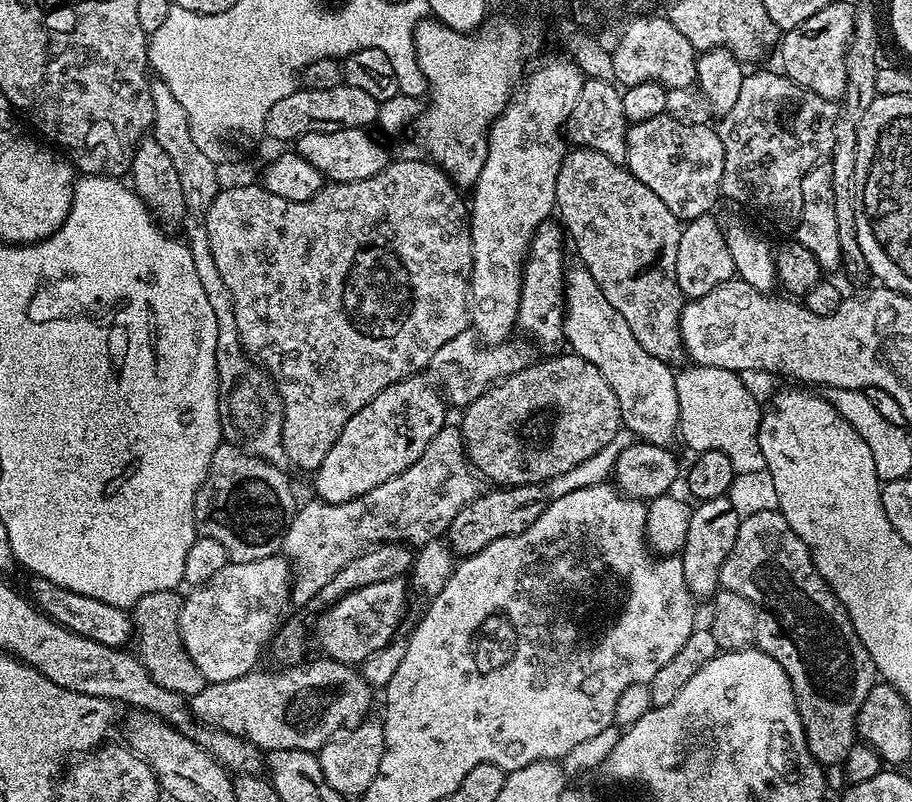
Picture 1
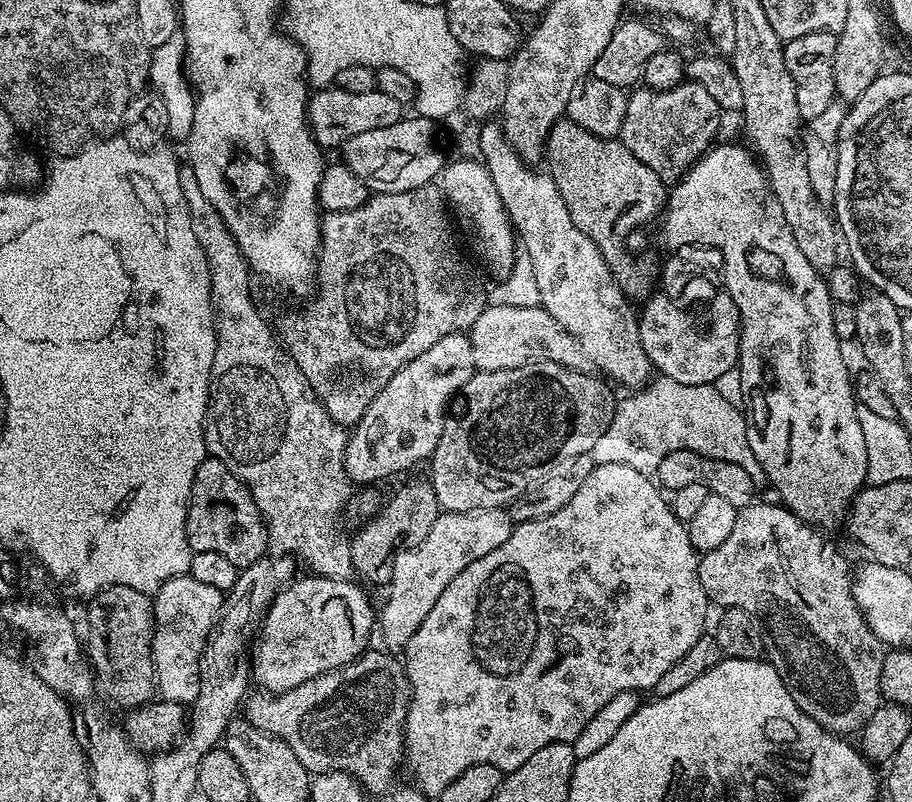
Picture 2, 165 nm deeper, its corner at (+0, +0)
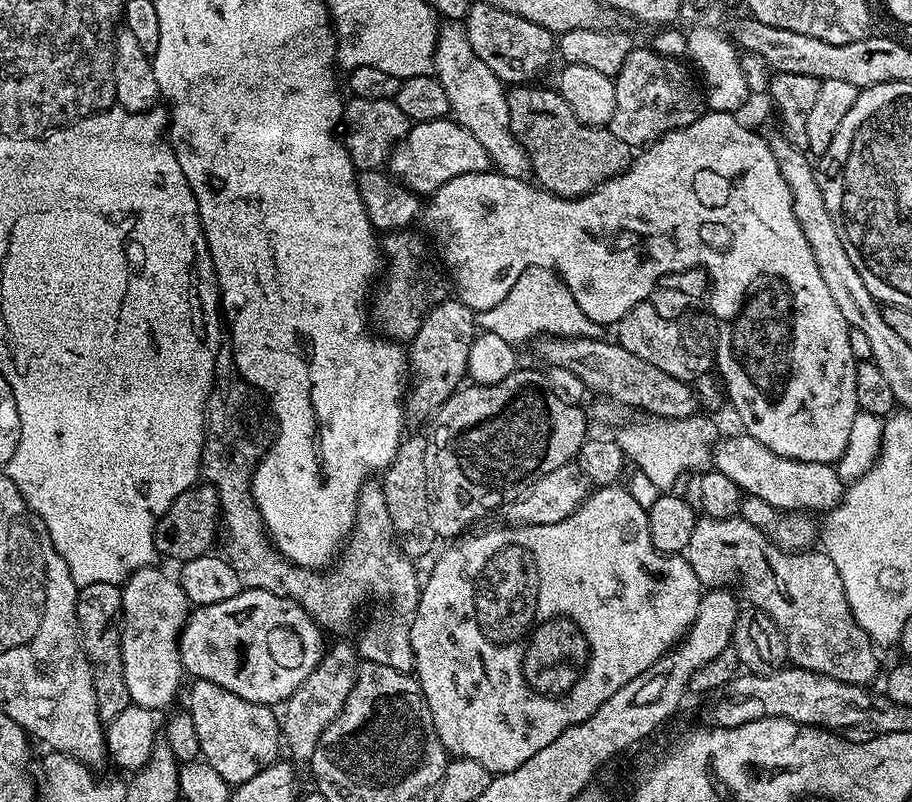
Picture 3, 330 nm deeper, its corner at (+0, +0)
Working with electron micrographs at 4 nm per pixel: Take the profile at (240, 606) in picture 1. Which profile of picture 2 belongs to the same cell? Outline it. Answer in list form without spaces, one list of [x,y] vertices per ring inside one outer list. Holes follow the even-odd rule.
[[[190,575],[170,578],[155,592],[152,602],[152,667],[154,688],[160,700],[185,706],[196,701],[202,683],[202,661],[206,656],[204,647],[208,644],[208,631],[217,627],[225,604],[225,593],[214,586],[203,585]]]

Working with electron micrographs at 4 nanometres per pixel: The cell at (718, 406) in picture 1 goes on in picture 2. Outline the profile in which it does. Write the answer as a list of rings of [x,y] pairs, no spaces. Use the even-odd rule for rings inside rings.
[[[662,375],[649,379],[643,388],[617,403],[610,426],[594,442],[591,453],[596,464],[622,462],[652,474],[659,469],[662,458],[674,450],[694,450],[709,460],[734,462],[750,474],[753,484],[768,484],[758,458],[754,458],[754,450],[750,450],[743,411],[726,402],[713,385],[686,386]]]

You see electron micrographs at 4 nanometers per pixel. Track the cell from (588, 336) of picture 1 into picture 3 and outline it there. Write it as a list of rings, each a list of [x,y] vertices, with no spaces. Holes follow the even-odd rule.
[[[463,23],[440,24],[440,32],[436,35],[434,75],[446,90],[451,115],[456,123],[468,128],[470,134],[474,134],[474,138],[482,142],[483,148],[488,152],[491,167],[507,176],[525,179],[530,172],[528,155],[510,130],[510,106],[506,85],[498,79],[494,70],[490,70],[490,66],[486,66],[486,62],[482,62],[482,58],[478,58],[478,54],[474,54],[474,46],[470,46],[470,38]]]

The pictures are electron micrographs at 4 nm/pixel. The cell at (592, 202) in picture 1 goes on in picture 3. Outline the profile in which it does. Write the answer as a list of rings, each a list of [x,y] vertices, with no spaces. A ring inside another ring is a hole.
[[[516,86],[508,92],[508,105],[510,106],[510,130],[518,138],[518,142],[526,150],[531,175],[539,187],[547,192],[553,192],[556,196],[585,196],[587,192],[593,192],[599,184],[605,184],[619,176],[634,159],[633,149],[628,147],[622,138],[618,138],[612,132],[611,127],[595,128],[589,124],[583,124],[566,106],[559,91],[548,88],[532,88],[536,86]]]

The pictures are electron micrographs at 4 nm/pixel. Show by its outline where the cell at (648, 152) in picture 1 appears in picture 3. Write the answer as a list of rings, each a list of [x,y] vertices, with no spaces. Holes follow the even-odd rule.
[[[651,46],[633,47],[632,52],[622,62],[622,70],[614,78],[614,118],[612,132],[633,150],[643,149],[679,128],[690,126],[706,111],[706,101],[697,77],[687,63],[666,58]]]

